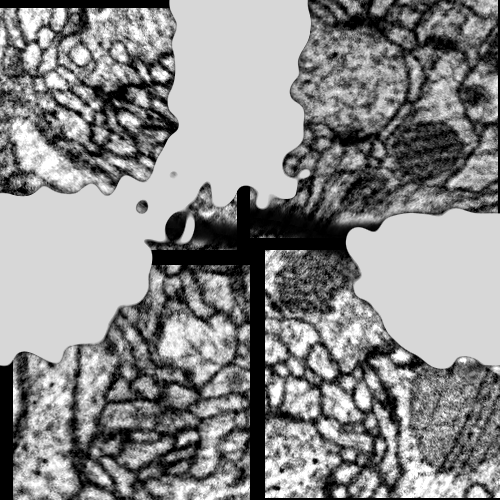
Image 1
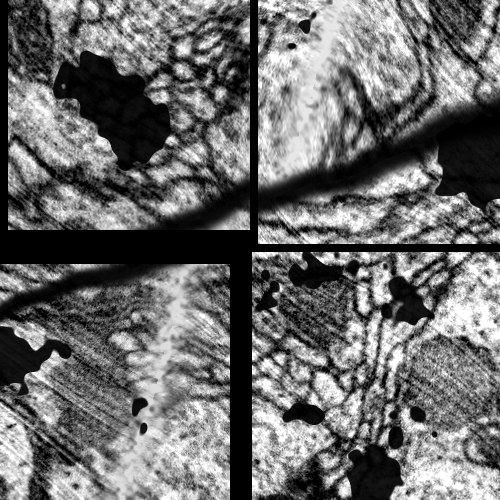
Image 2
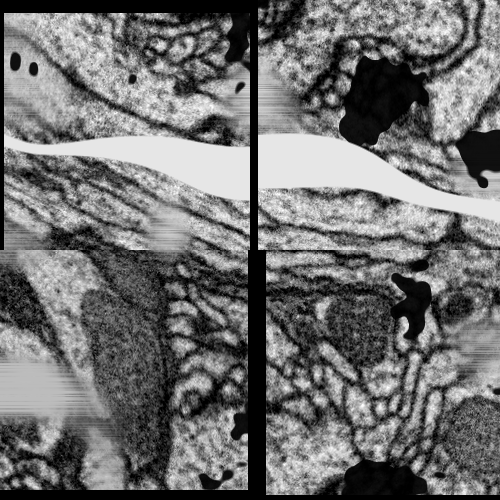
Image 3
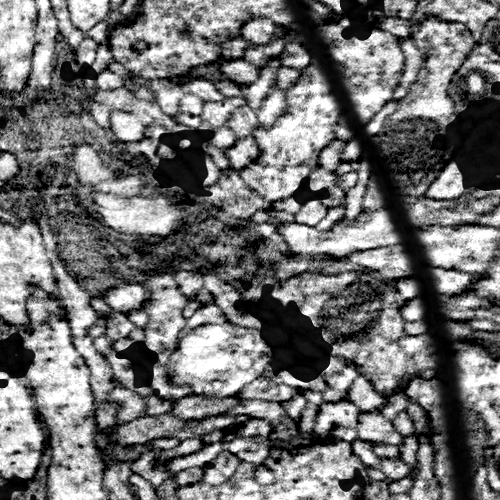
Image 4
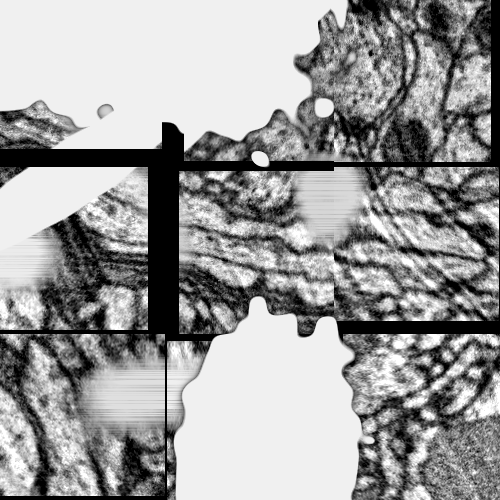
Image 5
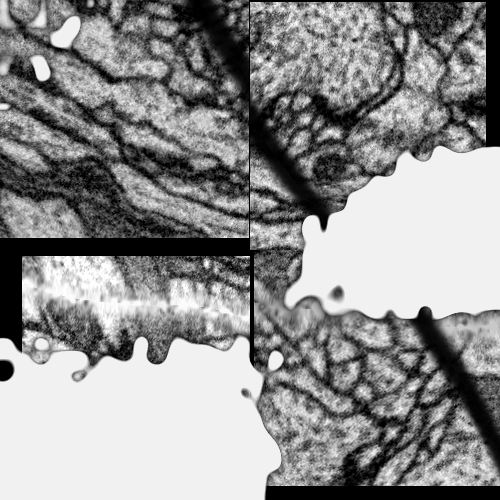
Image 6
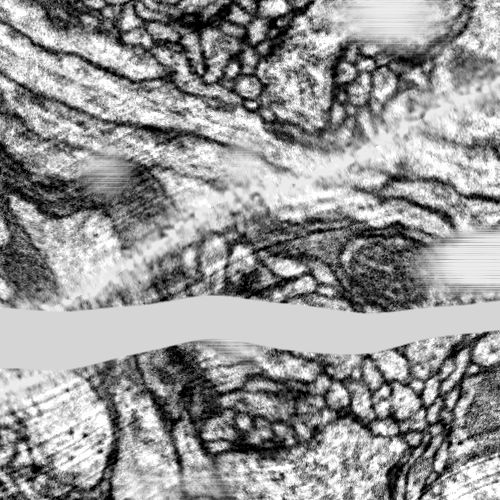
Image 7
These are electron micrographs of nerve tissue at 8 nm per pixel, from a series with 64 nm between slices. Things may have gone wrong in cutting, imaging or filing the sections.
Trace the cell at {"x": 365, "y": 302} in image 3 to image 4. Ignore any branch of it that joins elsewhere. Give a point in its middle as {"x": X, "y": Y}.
{"x": 352, "y": 314}

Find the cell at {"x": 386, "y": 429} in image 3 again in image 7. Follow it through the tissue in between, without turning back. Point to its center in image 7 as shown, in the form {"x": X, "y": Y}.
{"x": 417, "y": 421}

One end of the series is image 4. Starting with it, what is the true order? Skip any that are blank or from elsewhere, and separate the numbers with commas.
4, 1, 5, 7, 6, 2, 3

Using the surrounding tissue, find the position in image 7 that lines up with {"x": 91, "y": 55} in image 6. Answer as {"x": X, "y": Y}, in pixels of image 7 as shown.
{"x": 101, "y": 64}

